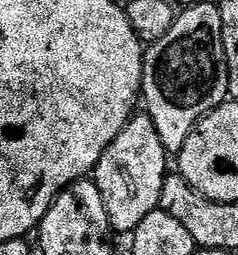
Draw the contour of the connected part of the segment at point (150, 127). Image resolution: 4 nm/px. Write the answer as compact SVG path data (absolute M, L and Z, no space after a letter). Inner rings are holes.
M142 112L132 113L127 122L123 125L123 130L111 141L105 148L99 163L93 171L93 181L103 197L103 203L107 209L107 215L111 221L112 231L127 230L134 232L153 211L160 209L159 197L163 187L163 179L168 177L167 170L167 150L163 147L164 135L159 131L150 113Z

